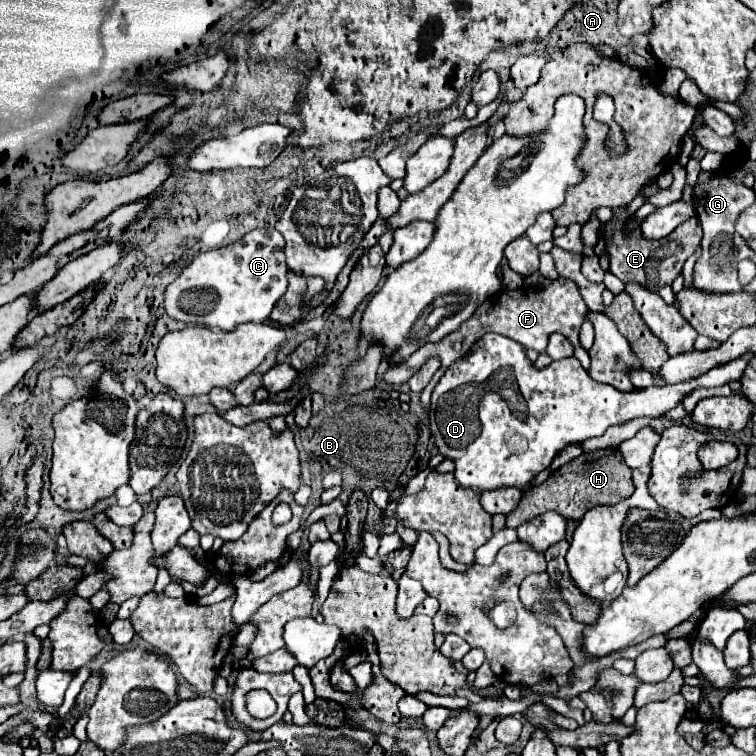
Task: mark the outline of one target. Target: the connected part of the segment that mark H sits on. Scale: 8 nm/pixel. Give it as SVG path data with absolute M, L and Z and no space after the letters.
M616 448L584 452L578 458L564 464L562 468L554 470L546 482L524 492L516 510L512 510L512 514L506 516L506 526L518 528L520 524L524 524L524 522L532 520L534 516L540 516L548 510L554 510L554 512L562 514L564 518L572 518L578 522L588 508L598 506L598 504L616 504L624 498L630 498L632 492L634 492L632 468L626 466L624 458L620 458L620 452Z

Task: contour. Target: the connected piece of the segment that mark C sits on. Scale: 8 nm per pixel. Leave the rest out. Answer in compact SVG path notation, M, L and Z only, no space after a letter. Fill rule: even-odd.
M256 228L242 236L238 242L228 244L224 248L216 248L210 252L198 254L182 274L166 286L164 290L164 310L170 318L186 322L186 324L200 324L216 332L234 330L238 324L244 322L264 322L270 316L270 310L278 302L278 298L286 292L288 284L288 266L284 258L284 238L274 228Z

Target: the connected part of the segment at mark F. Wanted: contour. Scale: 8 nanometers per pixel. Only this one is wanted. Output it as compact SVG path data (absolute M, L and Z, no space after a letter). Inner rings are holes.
M556 278L548 288L542 288L542 290L528 290L528 288L518 288L514 292L502 290L502 292L490 296L486 302L482 302L476 308L476 312L472 314L472 318L468 318L468 322L462 322L460 330L456 330L456 334L454 334L458 338L446 338L436 344L426 343L406 360L406 364L389 366L382 378L392 387L398 387L407 383L408 378L432 357L440 358L442 364L448 368L454 360L462 358L474 346L474 342L478 338L482 338L486 332L496 332L496 334L508 336L508 338L520 342L524 348L532 348L536 352L546 350L546 340L552 332L560 332L574 344L576 354L578 354L576 358L582 362L584 369L588 370L591 359L588 358L588 350L584 350L578 340L578 332L580 332L580 326L582 326L586 314L588 314L588 308L584 306L584 298L580 296L580 290L578 290L576 282L572 282L568 278Z

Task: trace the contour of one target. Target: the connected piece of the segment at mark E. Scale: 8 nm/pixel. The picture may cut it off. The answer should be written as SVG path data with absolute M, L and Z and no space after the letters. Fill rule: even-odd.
M618 208L618 210L614 210L614 218L600 228L600 232L604 232L606 248L610 254L610 272L616 274L622 282L636 280L644 288L658 292L658 288L662 288L664 284L674 282L674 278L682 272L682 264L686 262L686 258L690 254L694 254L696 248L700 246L700 240L702 240L700 222L694 216L688 222L680 224L670 236L660 238L660 240L646 240L646 238L642 238L640 230L634 230L630 236L626 236L626 234L622 234L622 230L618 230L618 224L624 224L628 218L630 218L630 214L626 214L624 208Z

